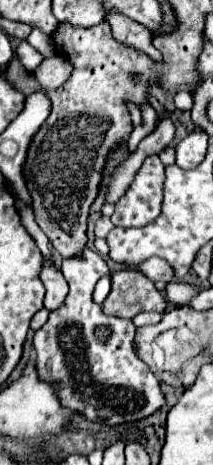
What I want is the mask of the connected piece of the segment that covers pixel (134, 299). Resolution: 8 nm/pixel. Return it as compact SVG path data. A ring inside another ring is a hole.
M117 271L111 275L111 293L103 301L103 313L133 319L141 311L163 313L167 303L165 296L141 271Z

